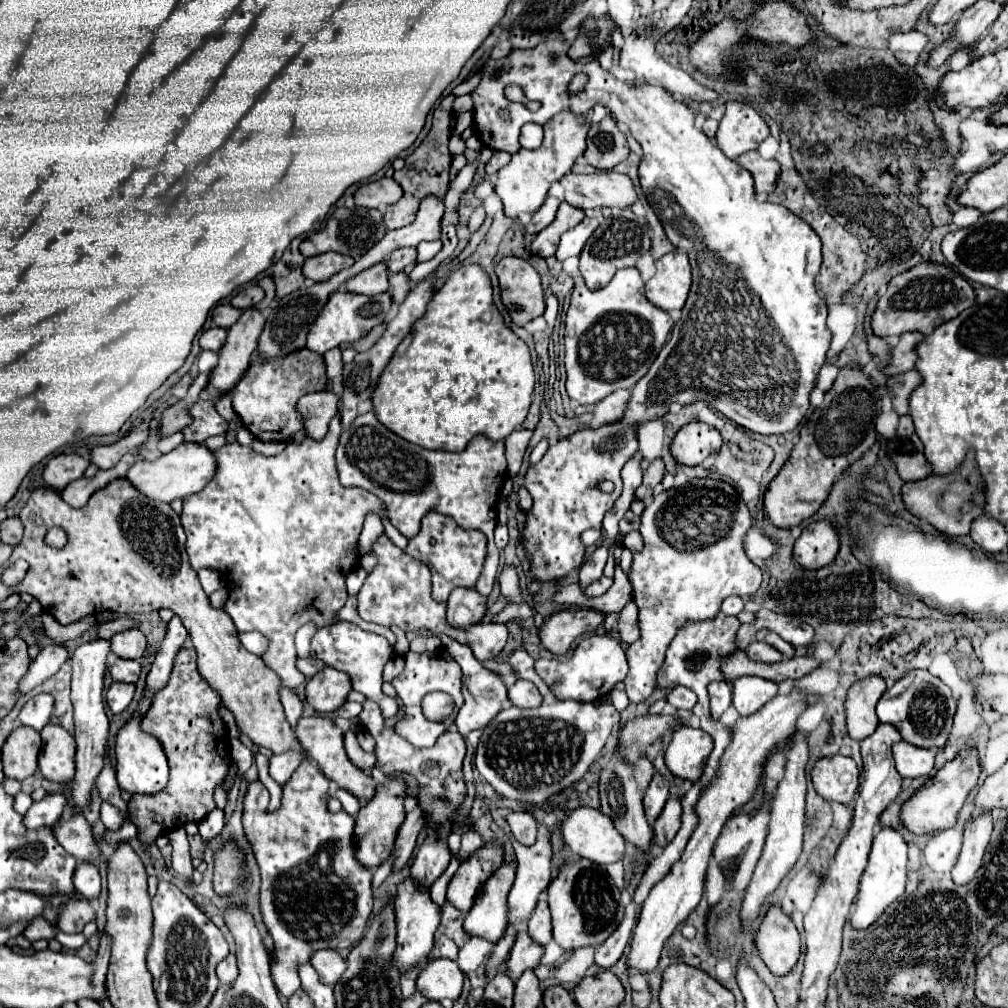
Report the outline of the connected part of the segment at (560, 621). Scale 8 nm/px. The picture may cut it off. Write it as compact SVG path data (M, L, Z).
M559 610L543 622L539 640L553 654L565 654L577 636L593 632L603 620L605 614L599 610Z

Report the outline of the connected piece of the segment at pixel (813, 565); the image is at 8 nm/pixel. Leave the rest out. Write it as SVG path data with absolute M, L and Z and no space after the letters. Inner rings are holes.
M813 522L803 528L801 536L795 542L793 558L805 570L819 570L835 560L839 550L837 532L829 522Z

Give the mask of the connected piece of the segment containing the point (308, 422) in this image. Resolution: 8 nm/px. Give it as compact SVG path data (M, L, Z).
M329 390L311 392L299 400L297 410L303 418L303 430L309 438L321 440L327 434L329 420L337 414L337 404L339 396Z

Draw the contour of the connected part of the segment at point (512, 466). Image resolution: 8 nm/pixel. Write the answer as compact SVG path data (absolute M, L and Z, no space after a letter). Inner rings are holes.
M519 428L515 432L511 432L507 438L505 438L505 448L507 448L507 462L509 462L509 474L511 476L517 476L519 468L521 468L521 462L523 462L523 456L525 456L525 450L527 450L527 444L531 440L531 430L525 430L525 428Z

